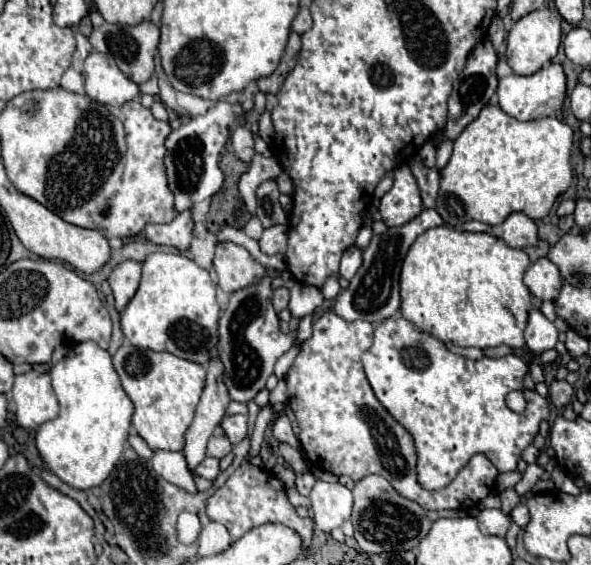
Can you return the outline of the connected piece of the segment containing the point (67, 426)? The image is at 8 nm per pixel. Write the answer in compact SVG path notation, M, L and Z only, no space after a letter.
M93 341L75 345L53 369L51 381L61 411L57 419L37 429L35 443L49 471L73 489L87 491L99 487L113 471L127 441L133 403L123 391L111 365L111 355Z

